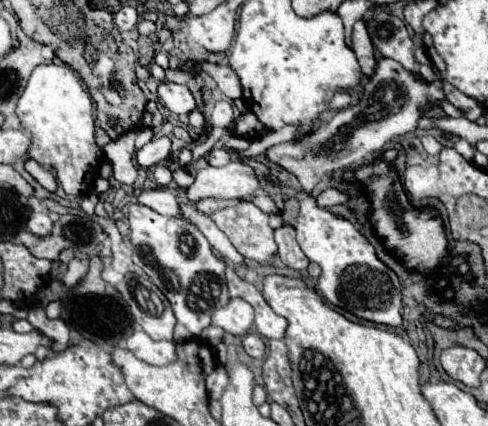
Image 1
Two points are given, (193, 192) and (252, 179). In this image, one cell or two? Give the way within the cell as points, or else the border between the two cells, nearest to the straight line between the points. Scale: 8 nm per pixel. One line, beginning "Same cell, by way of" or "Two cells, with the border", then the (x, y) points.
Same cell, by way of (222, 183)

